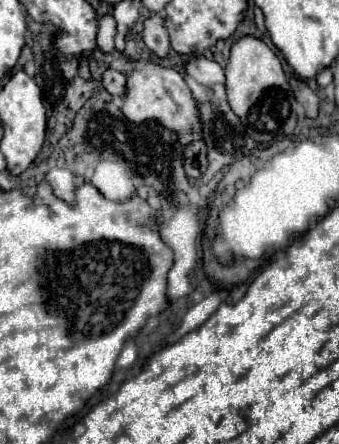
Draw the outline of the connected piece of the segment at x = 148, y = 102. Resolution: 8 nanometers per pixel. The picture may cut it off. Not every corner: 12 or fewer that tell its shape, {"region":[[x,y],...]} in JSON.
{"region":[[147,63],[127,77],[123,115],[177,135],[201,175],[199,109],[181,73]]}

